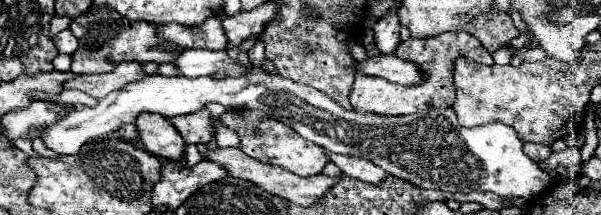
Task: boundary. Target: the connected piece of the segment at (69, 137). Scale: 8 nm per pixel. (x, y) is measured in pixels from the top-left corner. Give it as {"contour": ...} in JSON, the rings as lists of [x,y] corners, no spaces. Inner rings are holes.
{"contour":[[[257,41],[253,49],[249,49],[249,59],[253,63],[253,71],[243,77],[163,77],[163,75],[145,75],[139,81],[133,81],[125,85],[123,89],[117,89],[109,93],[107,97],[99,99],[97,107],[81,107],[75,109],[69,119],[63,119],[49,127],[49,131],[43,137],[43,143],[53,149],[59,155],[77,155],[81,145],[89,139],[107,135],[117,131],[125,123],[135,123],[137,115],[141,113],[159,113],[167,119],[173,119],[177,115],[187,115],[203,109],[207,103],[221,103],[227,109],[259,109],[265,115],[289,125],[295,129],[303,139],[323,147],[329,153],[339,153],[339,155],[351,155],[351,157],[365,157],[373,161],[375,165],[383,167],[389,175],[395,175],[403,181],[409,181],[421,189],[441,189],[441,191],[493,191],[501,197],[533,197],[543,193],[551,185],[551,175],[543,171],[531,157],[523,153],[523,141],[509,129],[505,123],[489,123],[481,127],[461,127],[457,121],[457,115],[453,109],[429,109],[429,111],[419,111],[413,115],[365,115],[355,109],[343,109],[339,103],[333,103],[329,95],[323,91],[317,91],[309,85],[301,85],[297,81],[291,81],[287,77],[281,77],[277,73],[269,73],[263,69],[265,63],[265,49],[263,43]]]}

